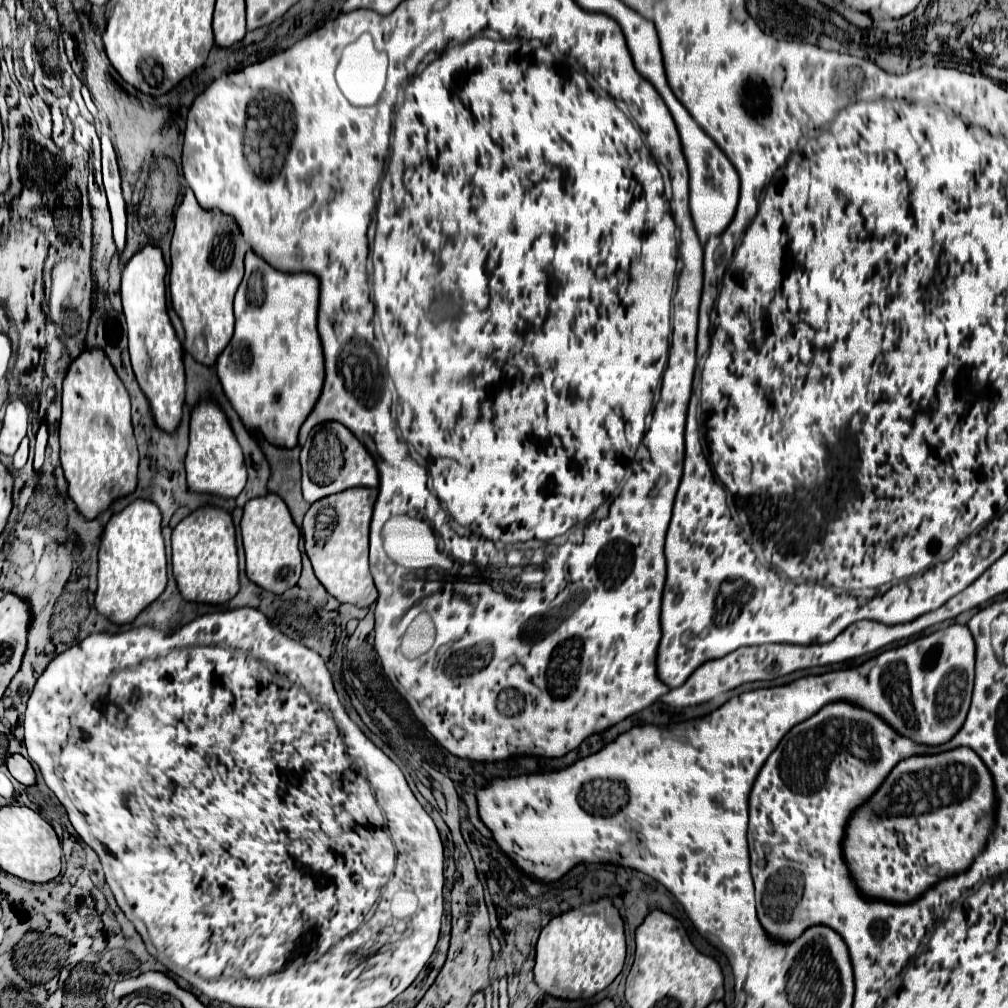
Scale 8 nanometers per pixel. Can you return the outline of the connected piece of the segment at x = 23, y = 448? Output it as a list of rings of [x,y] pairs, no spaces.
[[[24,439],[18,447],[18,451],[14,453],[14,469],[22,469],[28,461],[28,439]]]

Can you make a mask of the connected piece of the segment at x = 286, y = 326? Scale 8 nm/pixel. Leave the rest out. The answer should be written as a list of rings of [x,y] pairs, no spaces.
[[[252,249],[246,253],[246,275],[238,293],[234,297],[235,327],[234,337],[228,347],[220,353],[216,361],[218,379],[224,387],[226,397],[232,407],[244,421],[244,425],[254,433],[260,429],[262,435],[276,447],[292,449],[298,444],[298,431],[318,395],[322,393],[324,383],[324,355],[322,343],[316,329],[318,319],[318,299],[320,283],[316,275],[310,273],[282,273],[258,257]]]

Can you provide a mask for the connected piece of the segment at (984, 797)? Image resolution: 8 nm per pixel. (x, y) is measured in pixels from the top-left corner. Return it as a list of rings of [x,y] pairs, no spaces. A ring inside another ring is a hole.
[[[946,751],[900,761],[880,791],[862,805],[848,823],[844,855],[858,887],[862,887],[868,897],[876,895],[892,903],[908,903],[920,897],[938,879],[966,871],[994,829],[997,804],[992,775],[974,751]]]

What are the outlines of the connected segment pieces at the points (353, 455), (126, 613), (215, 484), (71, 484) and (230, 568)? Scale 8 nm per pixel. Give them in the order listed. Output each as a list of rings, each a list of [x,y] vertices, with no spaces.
[[[338,421],[320,423],[312,431],[310,439],[312,447],[308,451],[308,469],[304,469],[302,475],[302,493],[308,503],[314,503],[332,493],[346,491],[350,487],[378,487],[380,475],[372,455],[342,423]]]
[[[134,499],[126,509],[116,513],[104,527],[98,549],[98,591],[96,609],[110,621],[132,623],[166,587],[166,555],[160,531],[160,509],[148,499]]]
[[[206,399],[198,403],[190,417],[190,447],[186,455],[186,473],[190,491],[214,493],[220,497],[238,497],[246,485],[246,467],[242,449],[234,437],[234,431],[222,413],[222,409]]]
[[[84,349],[68,367],[62,385],[60,461],[68,481],[68,495],[88,519],[94,519],[114,499],[136,489],[138,449],[130,423],[130,397],[104,351]]]
[[[212,505],[198,507],[172,531],[172,573],[186,601],[226,603],[238,593],[236,529],[228,511]]]

